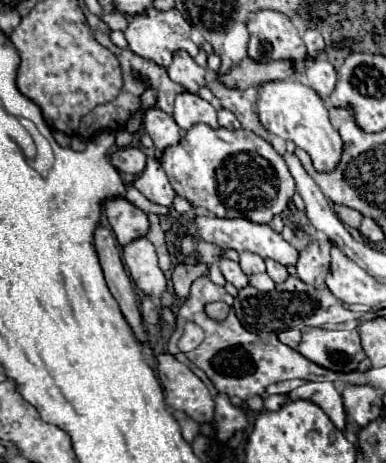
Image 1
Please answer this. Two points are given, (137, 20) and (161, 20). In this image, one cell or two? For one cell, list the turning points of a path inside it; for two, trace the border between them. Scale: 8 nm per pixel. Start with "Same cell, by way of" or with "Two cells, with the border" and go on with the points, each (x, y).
Same cell, by way of (149, 22)

